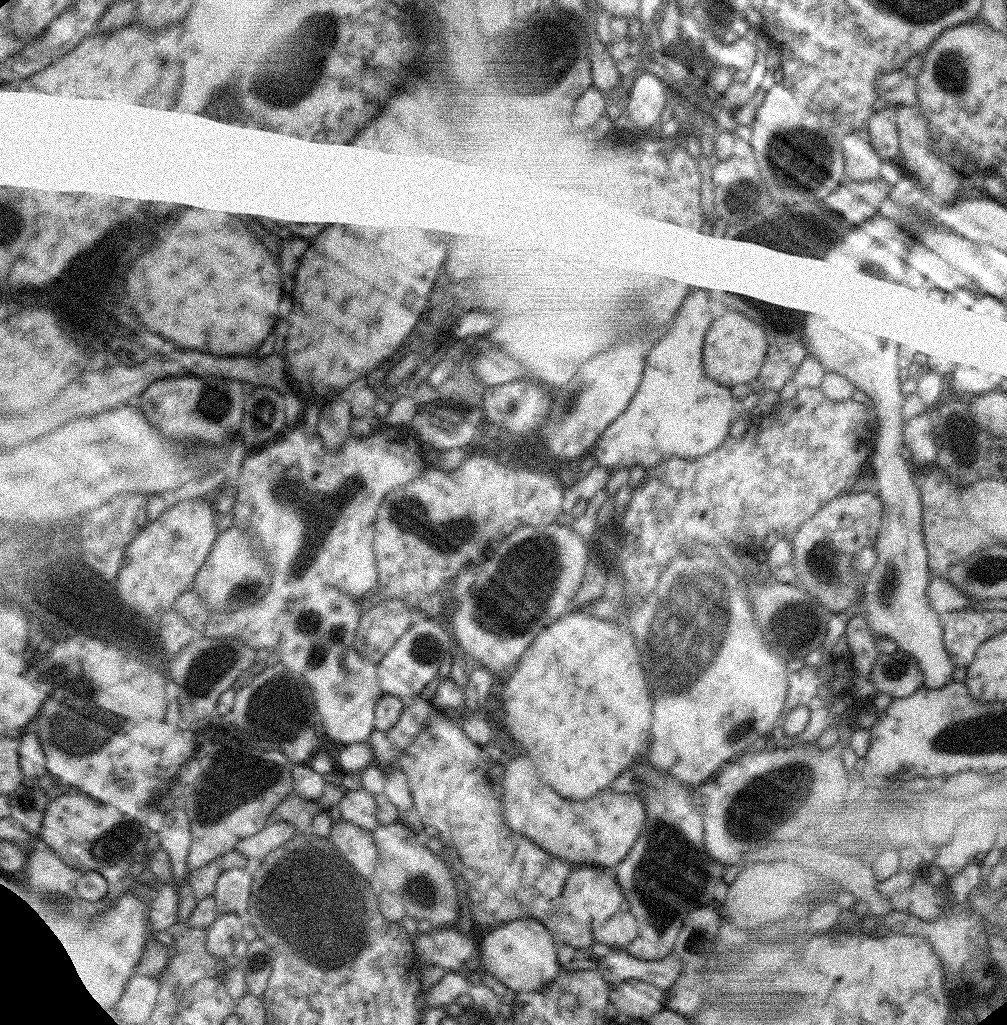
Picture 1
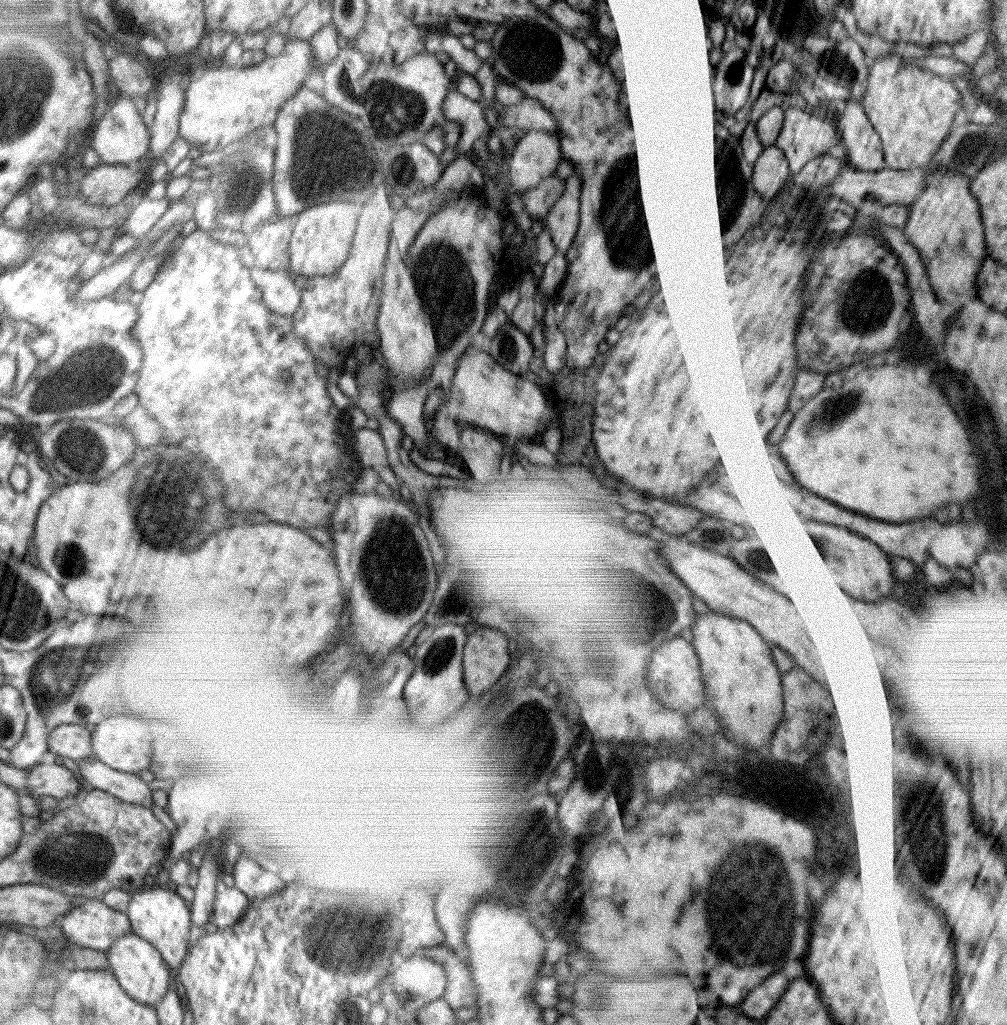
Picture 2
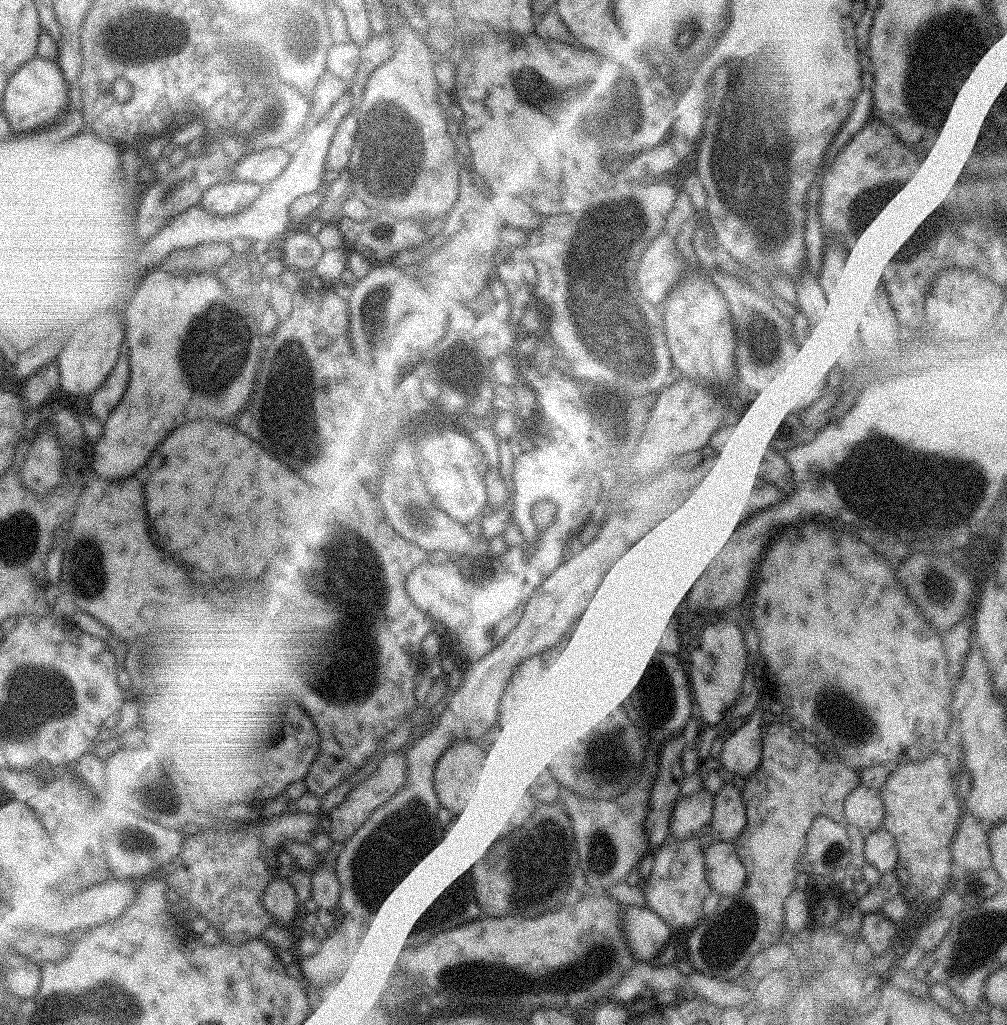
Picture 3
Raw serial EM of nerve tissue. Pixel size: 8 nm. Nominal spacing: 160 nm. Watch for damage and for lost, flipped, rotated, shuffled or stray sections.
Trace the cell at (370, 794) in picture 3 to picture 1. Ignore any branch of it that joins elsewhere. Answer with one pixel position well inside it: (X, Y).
(775, 371)

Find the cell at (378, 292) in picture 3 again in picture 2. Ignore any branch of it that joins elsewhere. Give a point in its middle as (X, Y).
(436, 680)

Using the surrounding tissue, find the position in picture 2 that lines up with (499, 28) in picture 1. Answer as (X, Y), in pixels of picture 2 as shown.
(753, 193)

